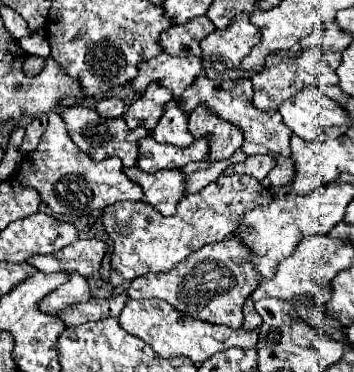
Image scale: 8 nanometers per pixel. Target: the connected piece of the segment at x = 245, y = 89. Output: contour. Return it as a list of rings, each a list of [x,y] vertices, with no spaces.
[[[200,75],[188,87],[188,91],[184,91],[184,101],[180,103],[180,107],[184,107],[184,111],[192,113],[192,109],[198,103],[206,103],[210,109],[214,109],[216,115],[220,115],[226,121],[236,123],[242,129],[242,133],[244,133],[242,151],[246,155],[270,153],[270,155],[276,157],[276,167],[266,177],[274,191],[278,191],[280,187],[286,187],[288,183],[292,183],[294,171],[296,171],[294,161],[292,161],[292,151],[290,151],[292,131],[288,131],[288,127],[284,127],[278,113],[266,113],[266,111],[260,111],[260,109],[252,107],[252,83],[250,83],[250,79],[222,81],[221,79],[211,80],[205,75]]]

